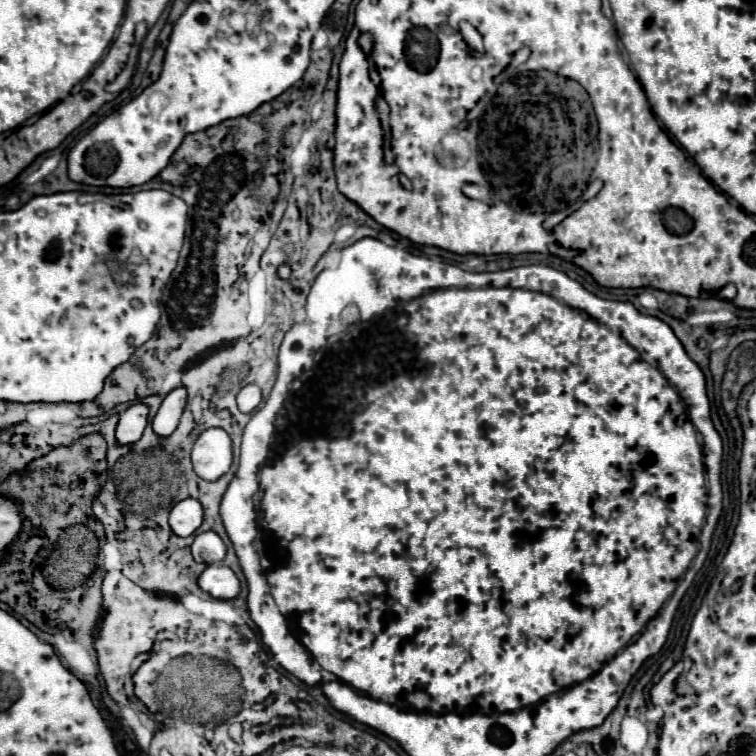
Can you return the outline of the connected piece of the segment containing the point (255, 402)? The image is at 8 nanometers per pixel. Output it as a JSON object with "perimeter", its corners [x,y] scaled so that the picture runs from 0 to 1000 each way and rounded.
{"perimeter":[[[329,508],[324,513],[319,513],[319,519],[313,521],[313,540],[324,548],[335,545],[345,532],[345,516],[337,508]]]}

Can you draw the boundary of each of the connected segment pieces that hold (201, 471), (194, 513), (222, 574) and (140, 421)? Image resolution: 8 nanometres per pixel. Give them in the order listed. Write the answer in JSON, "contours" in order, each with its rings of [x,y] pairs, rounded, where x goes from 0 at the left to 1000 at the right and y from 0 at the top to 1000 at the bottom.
{"contours":[[[[295,566],[271,569],[255,590],[253,611],[255,611],[255,622],[269,635],[282,638],[292,632],[306,619],[308,611],[303,574]]],[[[258,659],[239,661],[224,680],[224,696],[234,709],[253,709],[269,690],[269,672]]],[[[274,749],[263,762],[266,780],[276,783],[287,794],[308,794],[316,786],[316,765],[300,749]]],[[[176,534],[173,540],[168,540],[157,550],[157,561],[152,569],[155,587],[160,590],[179,587],[189,577],[189,569],[194,563],[194,548],[197,548],[197,540],[192,534]]]]}

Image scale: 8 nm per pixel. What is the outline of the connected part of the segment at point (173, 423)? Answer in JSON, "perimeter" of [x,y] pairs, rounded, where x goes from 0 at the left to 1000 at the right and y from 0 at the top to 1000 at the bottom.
{"perimeter":[[[242,511],[231,513],[229,519],[224,519],[218,526],[216,526],[216,534],[210,540],[210,545],[205,548],[200,563],[202,563],[202,571],[210,577],[210,579],[221,579],[229,574],[229,569],[234,566],[237,561],[237,553],[242,548],[242,540],[245,540],[245,532],[247,532],[247,519],[242,516]]]}

